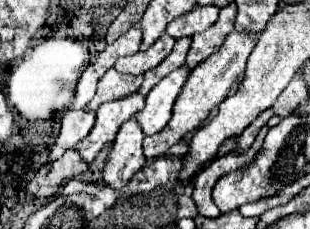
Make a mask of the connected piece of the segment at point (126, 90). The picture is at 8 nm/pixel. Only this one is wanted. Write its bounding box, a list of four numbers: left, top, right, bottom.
[86,69,142,111]

